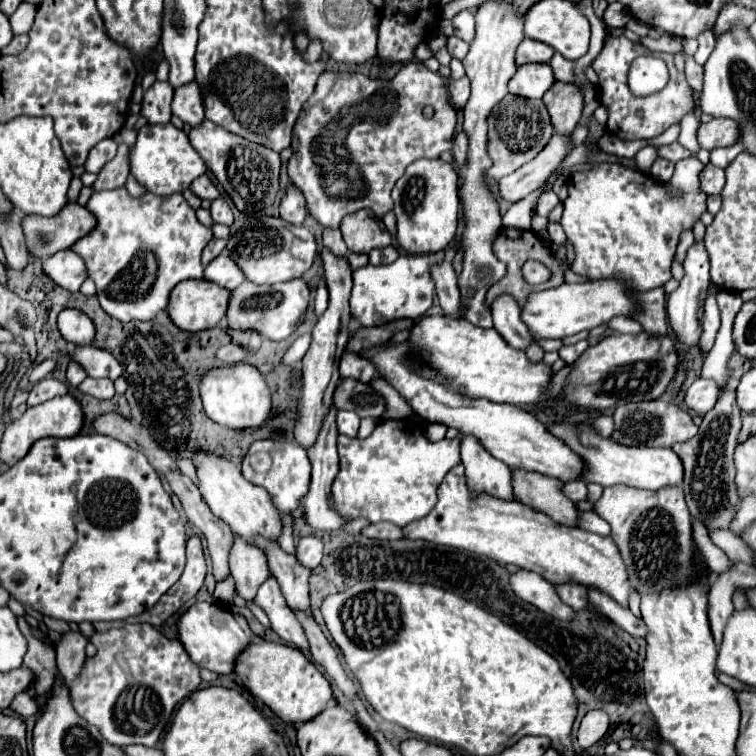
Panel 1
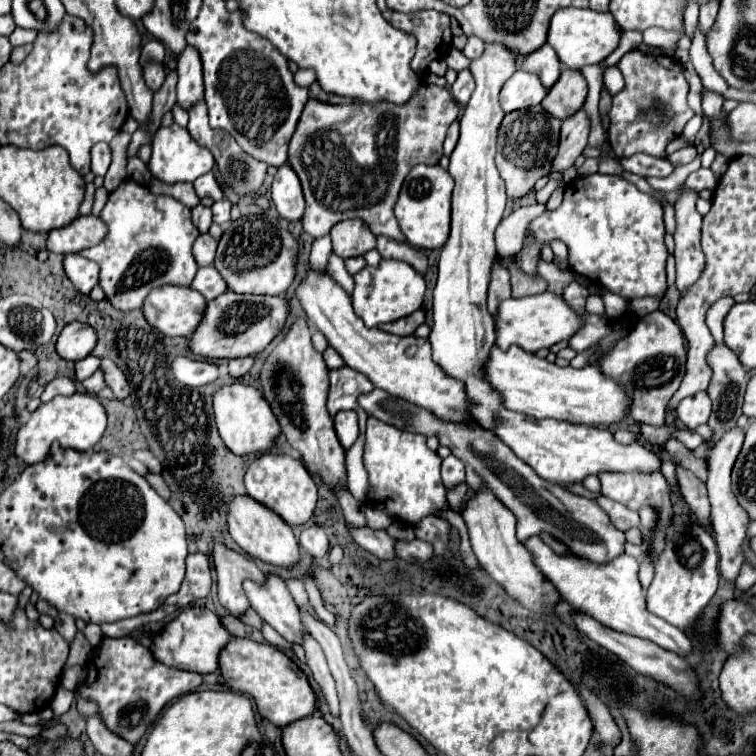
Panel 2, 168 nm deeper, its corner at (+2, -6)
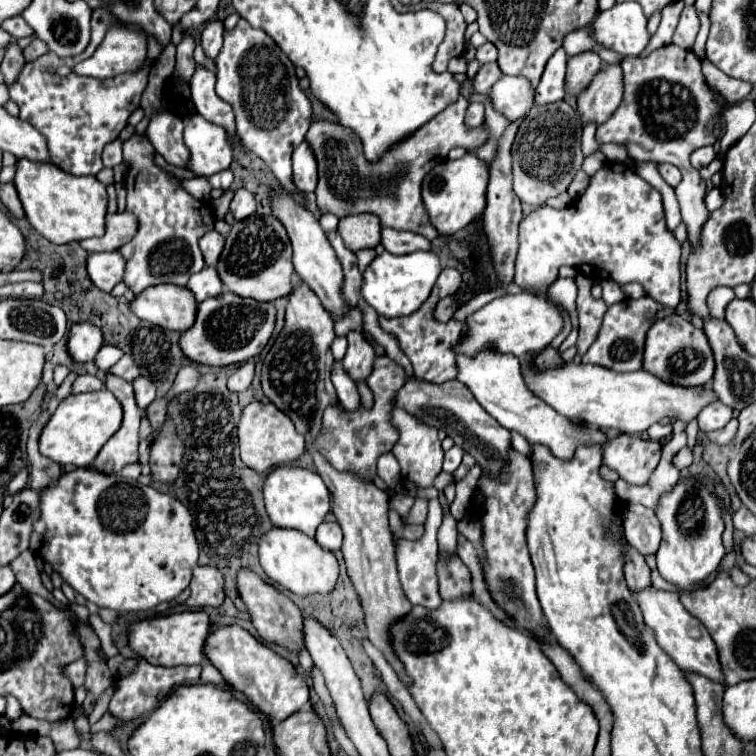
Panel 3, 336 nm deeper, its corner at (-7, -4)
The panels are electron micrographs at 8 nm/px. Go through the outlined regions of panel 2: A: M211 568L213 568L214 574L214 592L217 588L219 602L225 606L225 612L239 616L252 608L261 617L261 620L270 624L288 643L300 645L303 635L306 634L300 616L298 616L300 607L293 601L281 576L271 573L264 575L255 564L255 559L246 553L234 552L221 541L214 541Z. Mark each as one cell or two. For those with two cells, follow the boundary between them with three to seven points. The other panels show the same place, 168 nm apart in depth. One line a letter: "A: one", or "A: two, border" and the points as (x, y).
A: two, border (264, 575), (260, 581), (246, 578), (241, 583), (250, 607)

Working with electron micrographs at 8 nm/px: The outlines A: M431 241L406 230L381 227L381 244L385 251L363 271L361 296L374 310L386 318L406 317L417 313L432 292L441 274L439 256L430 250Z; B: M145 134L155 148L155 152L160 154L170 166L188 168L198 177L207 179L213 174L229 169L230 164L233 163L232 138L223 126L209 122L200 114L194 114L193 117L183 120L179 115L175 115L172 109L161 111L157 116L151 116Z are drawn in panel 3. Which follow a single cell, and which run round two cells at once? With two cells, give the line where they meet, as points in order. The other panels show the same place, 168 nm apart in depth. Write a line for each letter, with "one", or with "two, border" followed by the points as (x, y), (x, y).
A: two, border (429, 250), (415, 249), (403, 254), (385, 251)
B: two, border (184, 120), (182, 138), (189, 151), (187, 167)

